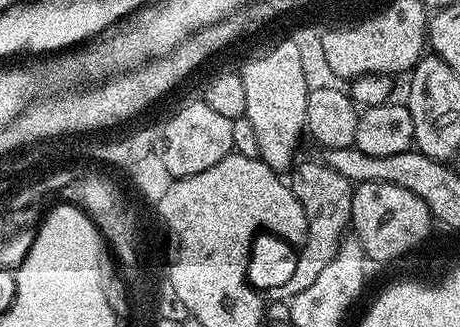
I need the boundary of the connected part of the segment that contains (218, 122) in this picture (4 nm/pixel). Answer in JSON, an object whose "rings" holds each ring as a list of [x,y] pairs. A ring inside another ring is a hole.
{"rings":[[[195,99],[192,105],[177,110],[163,129],[163,149],[161,149],[165,170],[172,179],[209,171],[213,163],[221,163],[221,159],[232,156],[231,123],[232,121],[225,119],[225,115],[213,111],[213,107],[209,107],[201,99]]]}

